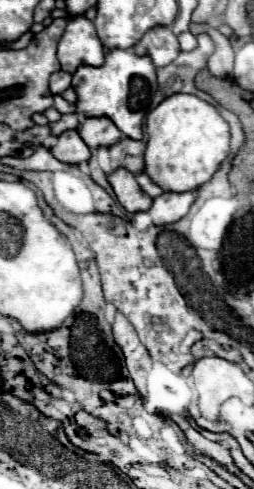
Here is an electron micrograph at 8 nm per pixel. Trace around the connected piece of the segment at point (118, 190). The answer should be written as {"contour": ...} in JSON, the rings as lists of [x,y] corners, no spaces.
{"contour":[[[117,169],[109,175],[109,183],[119,199],[119,203],[129,211],[129,213],[137,213],[137,211],[147,211],[153,203],[153,199],[141,191],[139,183],[135,181],[133,173],[127,173],[127,169]]]}

